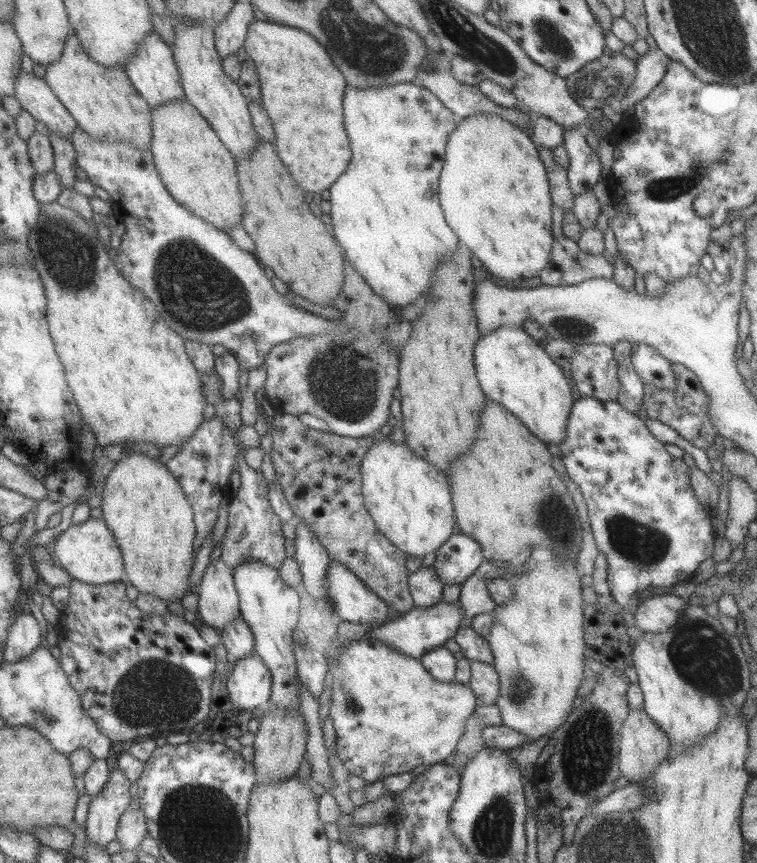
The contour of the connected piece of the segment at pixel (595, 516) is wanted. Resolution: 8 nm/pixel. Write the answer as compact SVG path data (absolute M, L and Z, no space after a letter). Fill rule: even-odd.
M575 395L569 417L567 417L567 425L565 425L565 439L559 444L559 450L561 450L559 457L563 462L568 477L579 487L586 504L587 518L589 519L596 549L606 558L606 577L610 593L614 602L619 604L619 608L621 608L622 612L626 610L633 615L636 607L631 606L631 603L632 597L635 597L636 594L641 594L643 590L649 590L649 588L669 586L685 581L687 578L692 578L693 572L695 572L699 563L703 562L705 558L711 558L713 541L716 538L715 534L713 534L715 515L713 512L707 511L707 509L703 508L703 506L697 502L697 498L695 498L690 485L689 469L684 464L684 461L669 456L665 451L664 443L653 438L649 430L645 428L645 424L643 424L637 416L633 416L631 412L624 410L624 408L619 406L615 401L601 402L601 400L596 400L595 398Z

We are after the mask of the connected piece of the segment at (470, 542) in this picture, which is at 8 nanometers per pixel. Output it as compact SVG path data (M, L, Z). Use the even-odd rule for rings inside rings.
M462 533L451 534L435 551L432 568L443 585L460 585L483 561L482 548L475 540Z

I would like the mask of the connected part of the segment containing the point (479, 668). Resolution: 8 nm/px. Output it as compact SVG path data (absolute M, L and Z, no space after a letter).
M471 660L469 662L470 681L468 686L480 704L495 704L498 697L498 675L493 666L485 662Z

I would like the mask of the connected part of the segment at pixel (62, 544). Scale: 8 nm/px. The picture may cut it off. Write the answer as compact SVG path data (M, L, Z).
M89 516L83 524L70 525L48 545L48 548L55 562L75 580L85 584L125 581L120 550L102 519L93 519Z

